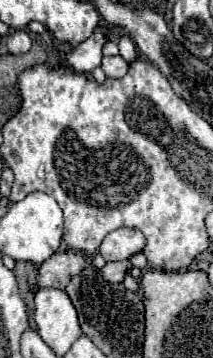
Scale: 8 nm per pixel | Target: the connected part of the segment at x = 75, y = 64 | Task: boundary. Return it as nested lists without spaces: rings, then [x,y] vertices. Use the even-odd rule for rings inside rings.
[[[98,27],[90,39],[86,39],[84,43],[78,43],[70,53],[66,53],[64,65],[78,73],[94,71],[96,67],[100,67],[104,41],[106,41],[104,27]]]

